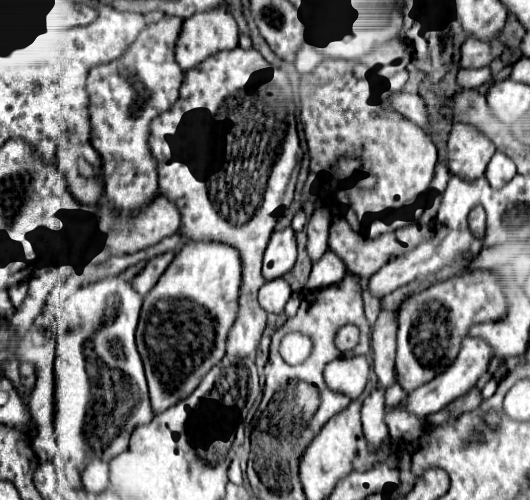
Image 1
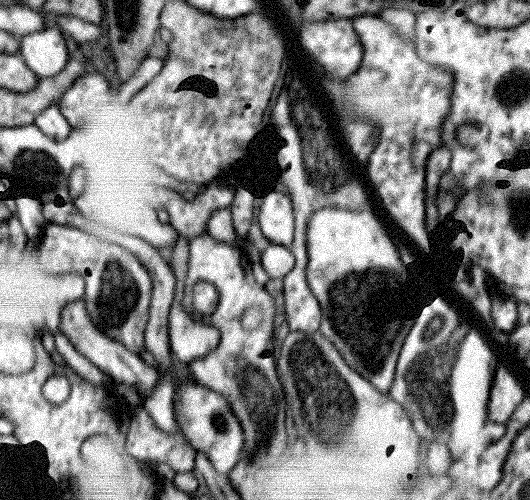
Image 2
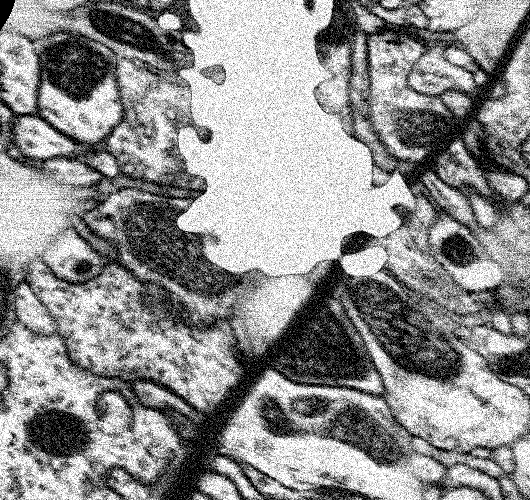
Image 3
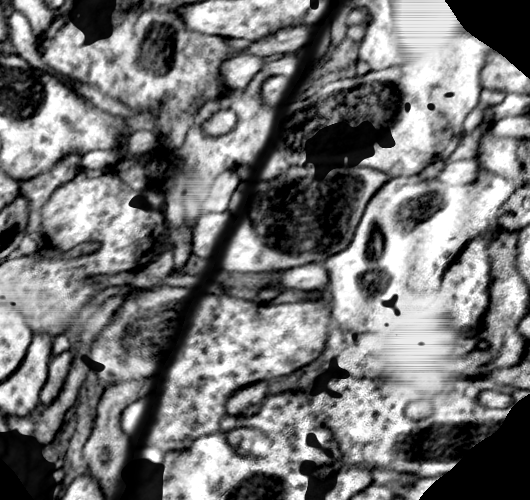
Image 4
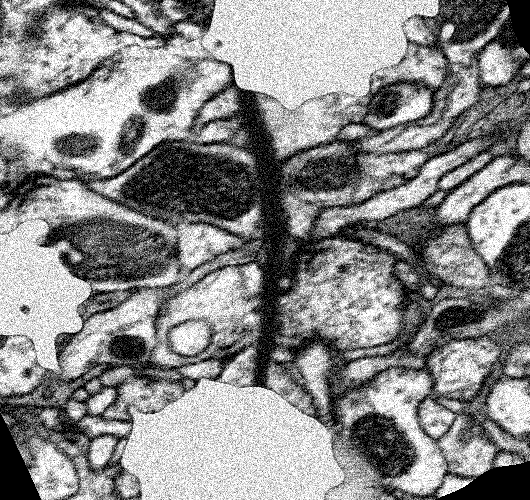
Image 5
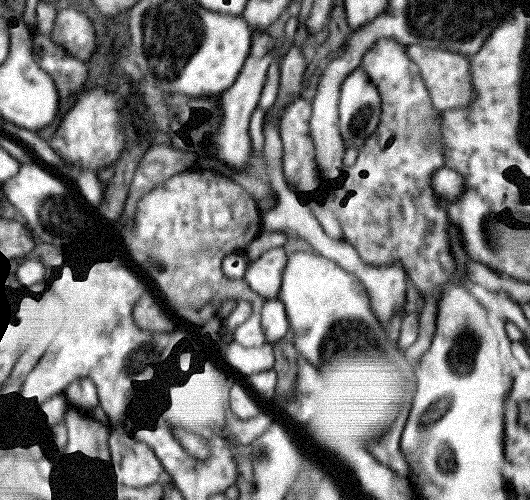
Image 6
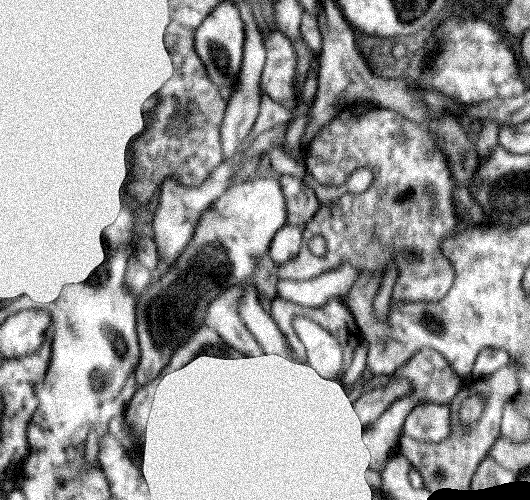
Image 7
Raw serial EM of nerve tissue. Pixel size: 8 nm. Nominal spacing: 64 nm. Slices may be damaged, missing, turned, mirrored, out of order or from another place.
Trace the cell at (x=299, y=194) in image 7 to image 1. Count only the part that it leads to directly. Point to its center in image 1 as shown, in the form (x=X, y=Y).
(x=282, y=254)

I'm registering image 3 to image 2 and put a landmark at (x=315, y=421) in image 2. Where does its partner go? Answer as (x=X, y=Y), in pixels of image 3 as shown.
(x=427, y=337)

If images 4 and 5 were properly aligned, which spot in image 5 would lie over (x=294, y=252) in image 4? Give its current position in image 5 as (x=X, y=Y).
(x=221, y=156)

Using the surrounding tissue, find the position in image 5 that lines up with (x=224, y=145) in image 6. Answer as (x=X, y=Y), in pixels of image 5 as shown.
(x=410, y=243)

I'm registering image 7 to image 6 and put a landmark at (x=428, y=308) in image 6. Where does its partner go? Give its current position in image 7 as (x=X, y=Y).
(x=133, y=229)

